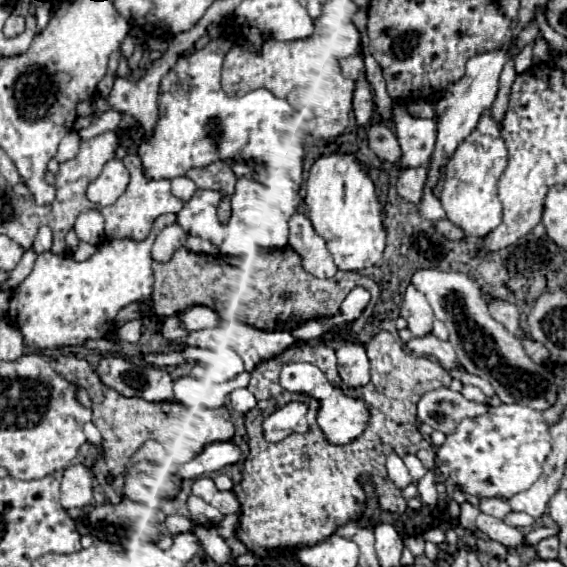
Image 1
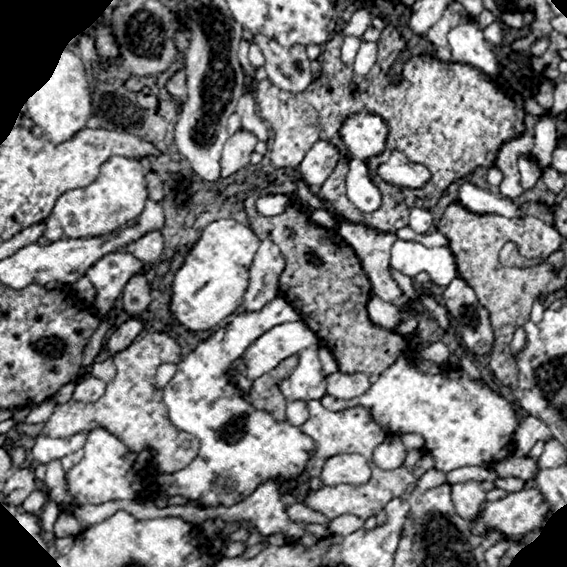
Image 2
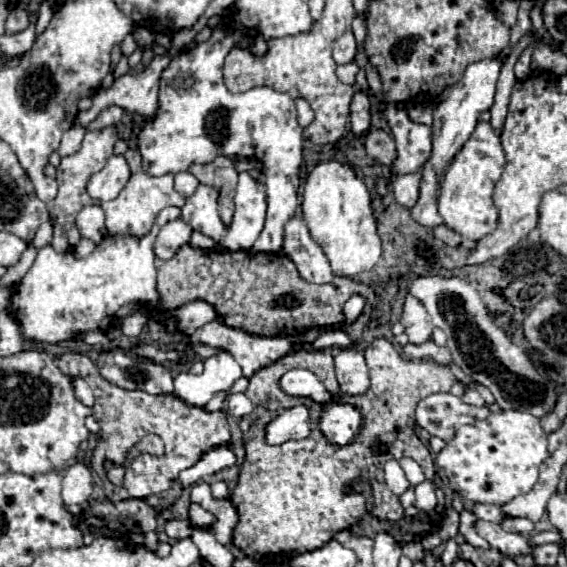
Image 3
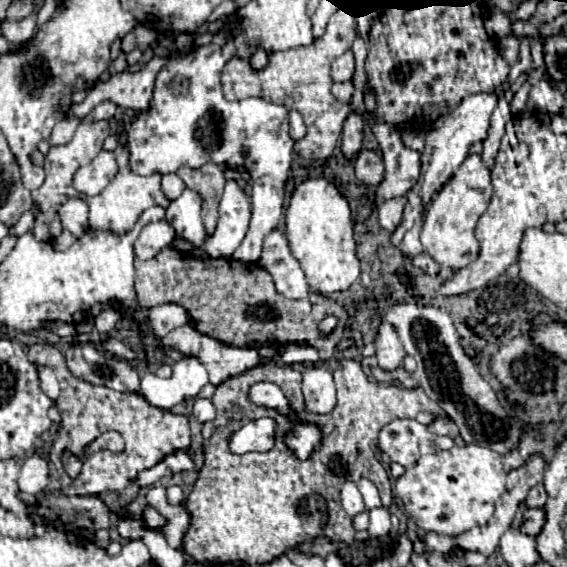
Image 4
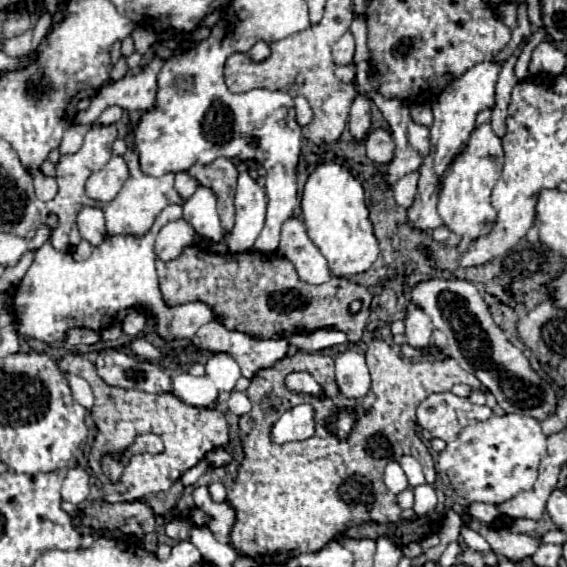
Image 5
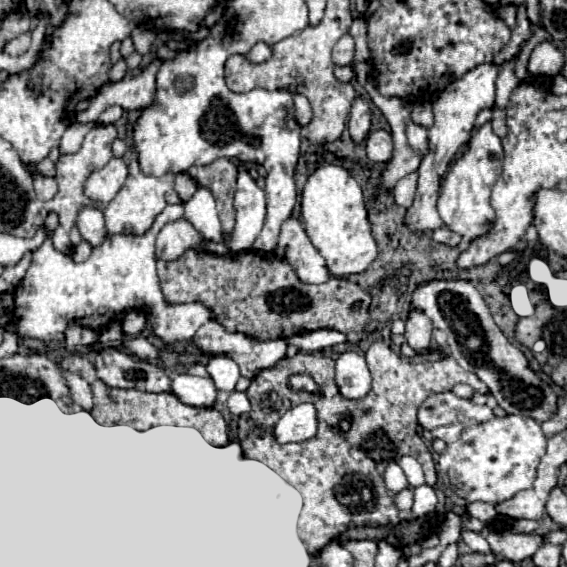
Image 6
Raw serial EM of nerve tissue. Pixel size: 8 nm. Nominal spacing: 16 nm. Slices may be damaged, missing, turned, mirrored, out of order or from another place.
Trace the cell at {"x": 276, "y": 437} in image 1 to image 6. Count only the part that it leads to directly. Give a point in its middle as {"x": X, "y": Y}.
{"x": 300, "y": 424}

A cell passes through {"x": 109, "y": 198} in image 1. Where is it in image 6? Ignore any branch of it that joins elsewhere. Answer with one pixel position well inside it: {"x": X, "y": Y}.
{"x": 103, "y": 185}

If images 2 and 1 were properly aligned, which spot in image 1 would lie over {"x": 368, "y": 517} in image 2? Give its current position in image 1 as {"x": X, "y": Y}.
{"x": 58, "y": 168}

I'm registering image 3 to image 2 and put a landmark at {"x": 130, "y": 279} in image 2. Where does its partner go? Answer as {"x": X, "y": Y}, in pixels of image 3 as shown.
{"x": 397, "y": 154}

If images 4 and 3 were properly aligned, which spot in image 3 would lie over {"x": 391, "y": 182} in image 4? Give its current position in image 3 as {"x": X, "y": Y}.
{"x": 403, "y": 158}

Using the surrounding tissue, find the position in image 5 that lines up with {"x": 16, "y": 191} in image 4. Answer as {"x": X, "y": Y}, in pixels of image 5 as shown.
{"x": 31, "y": 204}

